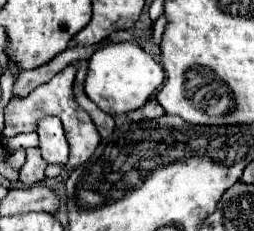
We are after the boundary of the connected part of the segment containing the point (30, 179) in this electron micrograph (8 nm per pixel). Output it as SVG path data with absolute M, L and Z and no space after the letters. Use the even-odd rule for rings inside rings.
M30 147L26 149L26 163L22 165L20 169L20 181L26 185L26 187L32 187L32 185L38 185L46 179L46 161L42 159L38 147Z

